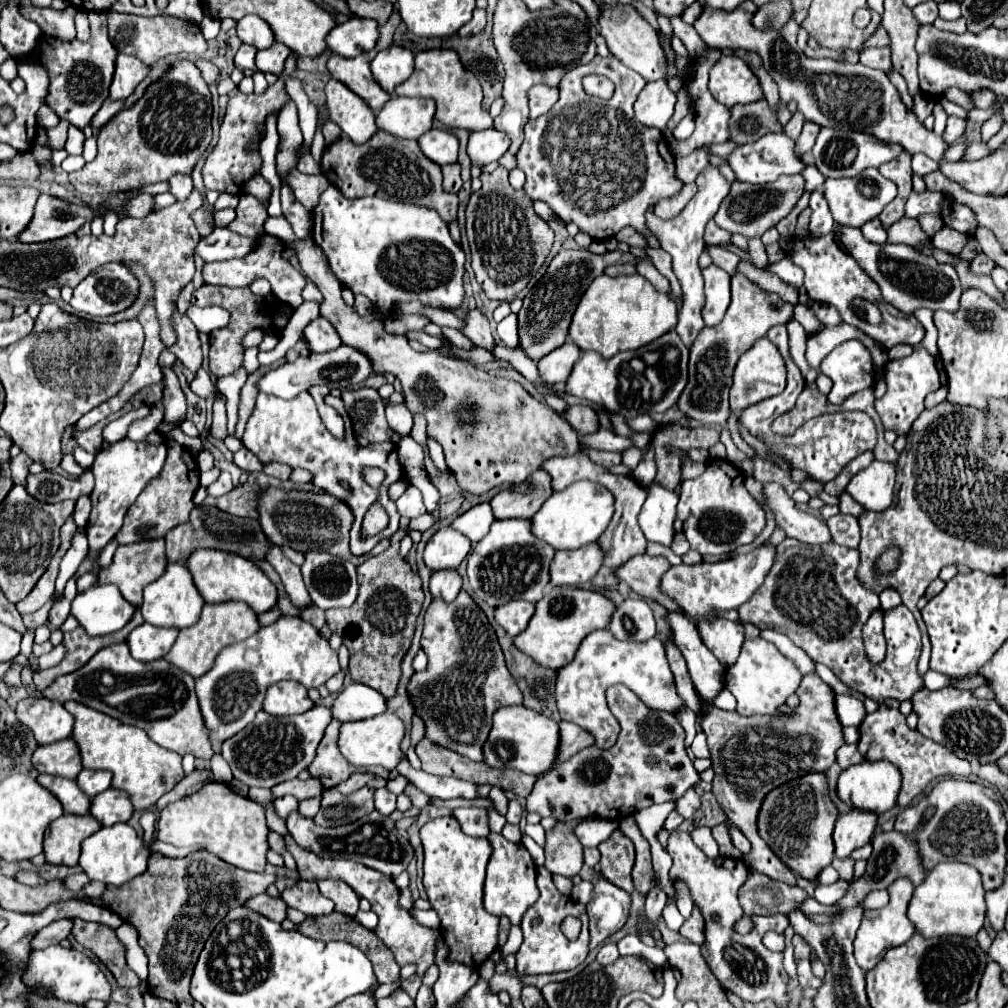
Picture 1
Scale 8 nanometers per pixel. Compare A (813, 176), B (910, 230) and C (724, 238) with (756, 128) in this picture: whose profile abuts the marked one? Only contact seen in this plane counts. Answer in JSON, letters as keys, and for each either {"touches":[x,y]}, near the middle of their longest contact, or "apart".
{"A":"apart","B":"apart","C":"apart"}

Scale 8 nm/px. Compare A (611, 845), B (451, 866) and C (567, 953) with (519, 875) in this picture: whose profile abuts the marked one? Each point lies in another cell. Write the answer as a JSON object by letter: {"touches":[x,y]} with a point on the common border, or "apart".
{"A":"apart","B":{"touches":[484,882]},"C":{"touches":[536,898]}}

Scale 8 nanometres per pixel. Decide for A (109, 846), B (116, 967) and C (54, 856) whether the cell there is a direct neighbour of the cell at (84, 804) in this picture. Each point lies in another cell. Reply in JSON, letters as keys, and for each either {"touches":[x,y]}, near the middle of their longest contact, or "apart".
{"A":"apart","B":"apart","C":{"touches":[76,814]}}

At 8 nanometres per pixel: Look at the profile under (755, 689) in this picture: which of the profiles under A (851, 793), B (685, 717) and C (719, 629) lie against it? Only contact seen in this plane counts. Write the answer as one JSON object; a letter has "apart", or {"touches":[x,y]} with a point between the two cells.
{"A":"apart","B":"apart","C":{"touches":[737,657]}}

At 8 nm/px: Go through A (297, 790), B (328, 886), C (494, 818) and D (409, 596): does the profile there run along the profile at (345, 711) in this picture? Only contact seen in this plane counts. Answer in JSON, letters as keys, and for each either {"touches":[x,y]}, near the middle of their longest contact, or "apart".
{"A":"apart","B":"apart","C":"apart","D":{"touches":[371,688]}}

